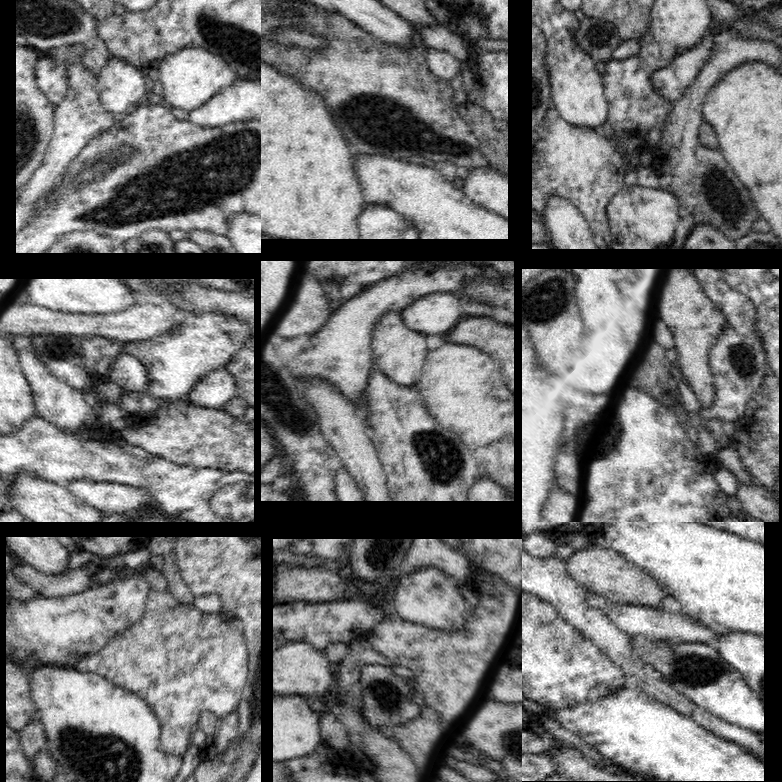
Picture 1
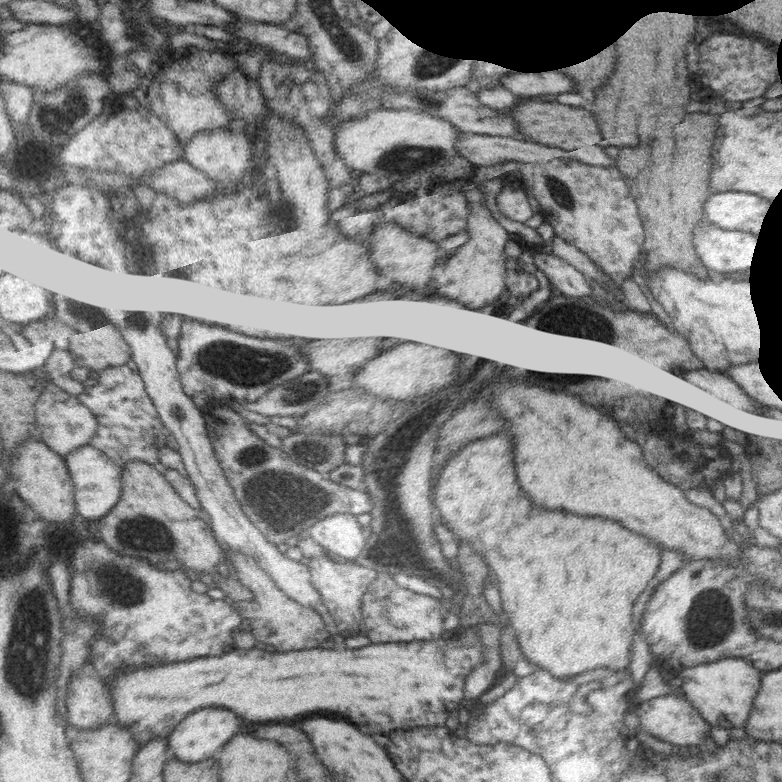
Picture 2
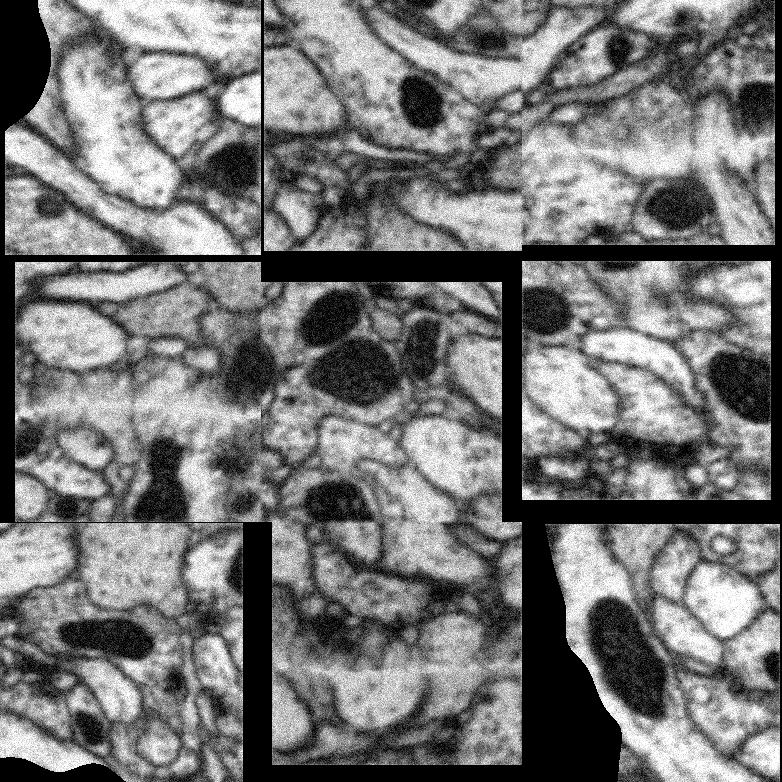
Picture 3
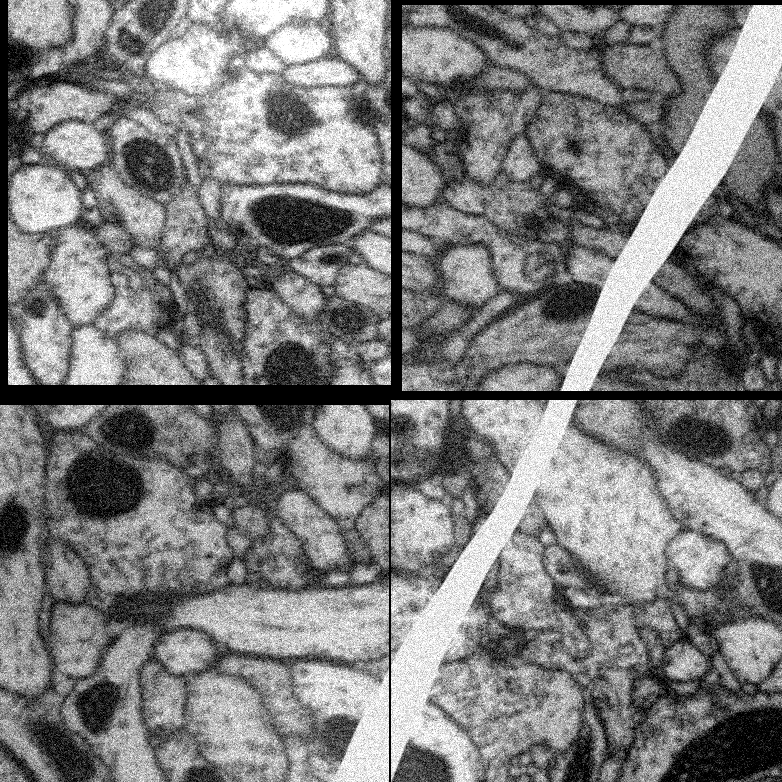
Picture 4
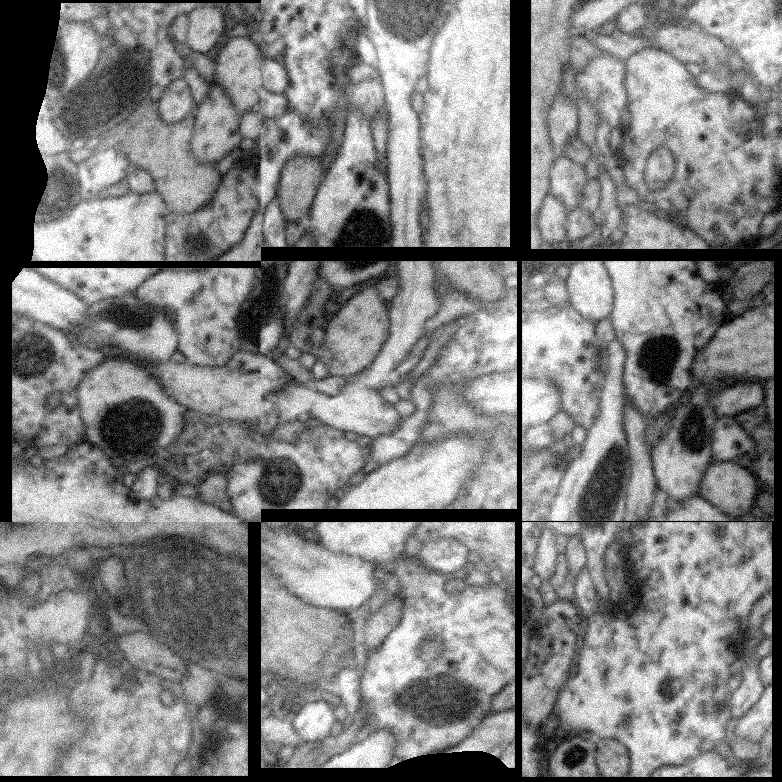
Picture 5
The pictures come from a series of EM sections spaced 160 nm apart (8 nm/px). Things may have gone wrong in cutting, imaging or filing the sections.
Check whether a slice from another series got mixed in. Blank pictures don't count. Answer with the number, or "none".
5

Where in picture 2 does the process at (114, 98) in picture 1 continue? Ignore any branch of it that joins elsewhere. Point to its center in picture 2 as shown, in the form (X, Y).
(674, 720)

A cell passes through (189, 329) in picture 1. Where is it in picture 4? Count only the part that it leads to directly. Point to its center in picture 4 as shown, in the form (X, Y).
(488, 121)

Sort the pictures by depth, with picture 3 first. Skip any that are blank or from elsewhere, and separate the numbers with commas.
3, 2, 4, 1

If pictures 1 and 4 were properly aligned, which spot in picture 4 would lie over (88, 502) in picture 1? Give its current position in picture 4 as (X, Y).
(412, 250)

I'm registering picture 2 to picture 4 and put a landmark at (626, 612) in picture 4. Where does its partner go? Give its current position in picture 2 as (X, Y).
(590, 664)

